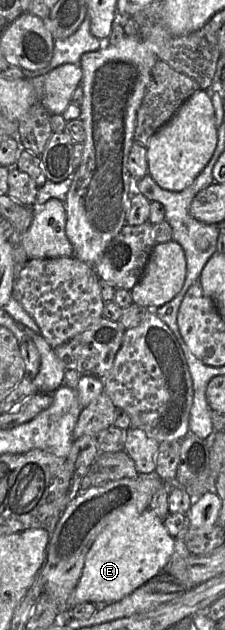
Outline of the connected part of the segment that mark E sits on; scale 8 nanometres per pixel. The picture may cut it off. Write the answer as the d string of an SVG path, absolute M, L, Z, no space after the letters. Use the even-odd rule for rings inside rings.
M150 508L138 515L110 520L90 547L80 579L74 589L77 602L111 604L121 600L170 562L175 539L167 531L163 519Z

